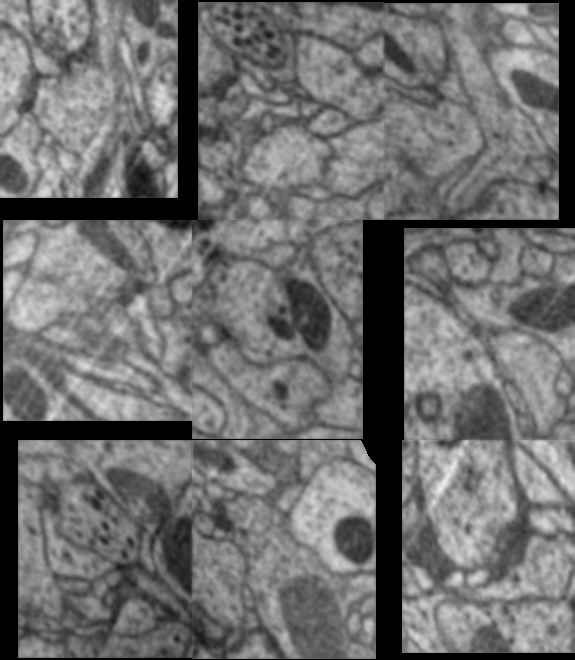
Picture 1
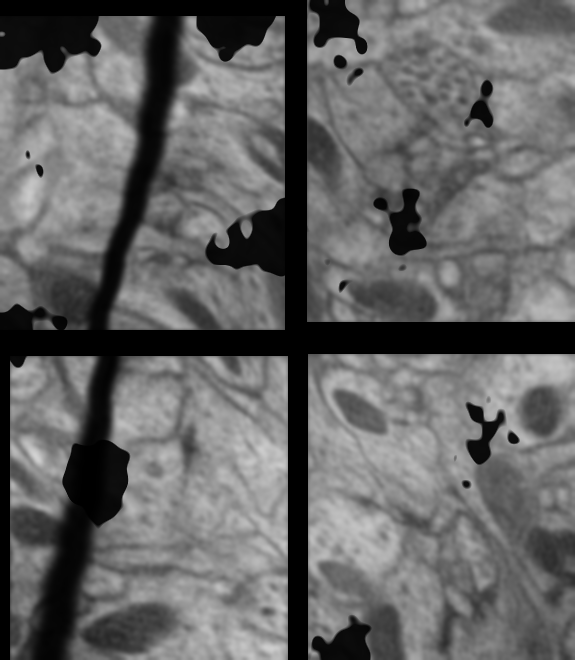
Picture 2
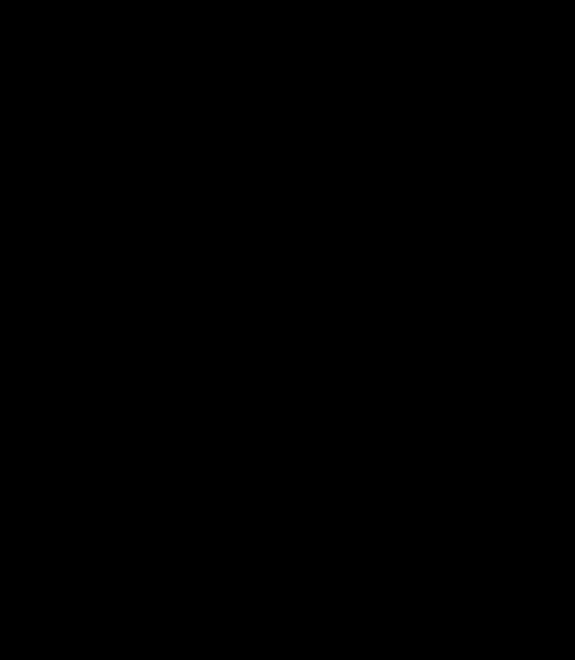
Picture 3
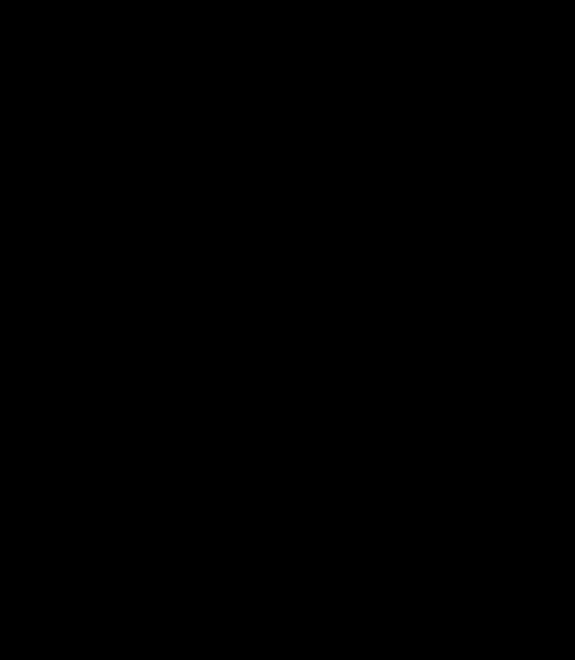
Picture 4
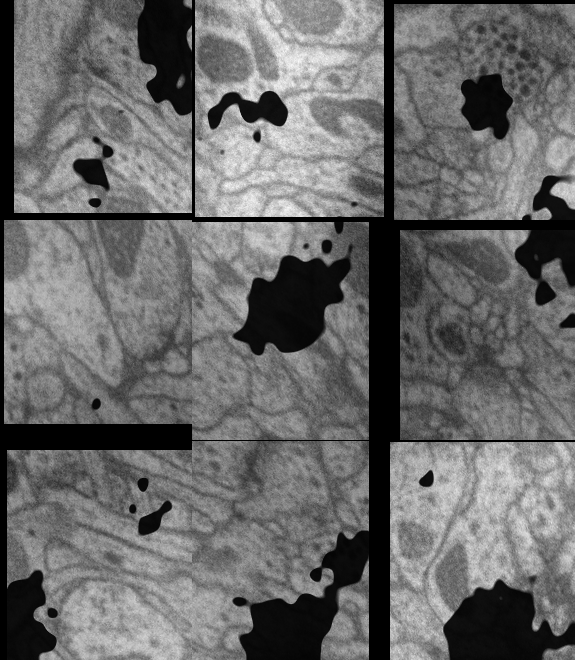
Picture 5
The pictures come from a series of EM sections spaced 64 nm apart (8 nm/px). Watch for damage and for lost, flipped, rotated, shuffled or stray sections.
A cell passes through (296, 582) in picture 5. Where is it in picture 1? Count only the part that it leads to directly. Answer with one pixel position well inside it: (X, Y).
(68, 560)

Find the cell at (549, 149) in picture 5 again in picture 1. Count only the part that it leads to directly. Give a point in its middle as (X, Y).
(329, 122)

